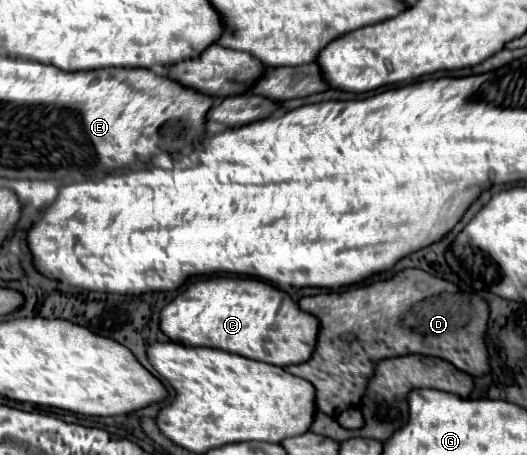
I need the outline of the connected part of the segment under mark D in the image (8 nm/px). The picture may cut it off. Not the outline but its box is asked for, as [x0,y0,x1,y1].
[286,269,488,417]

